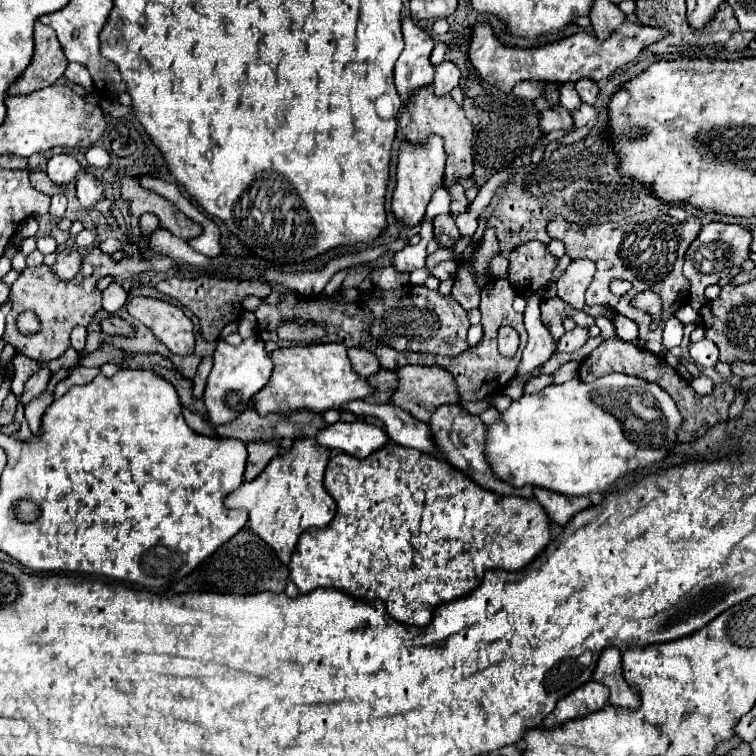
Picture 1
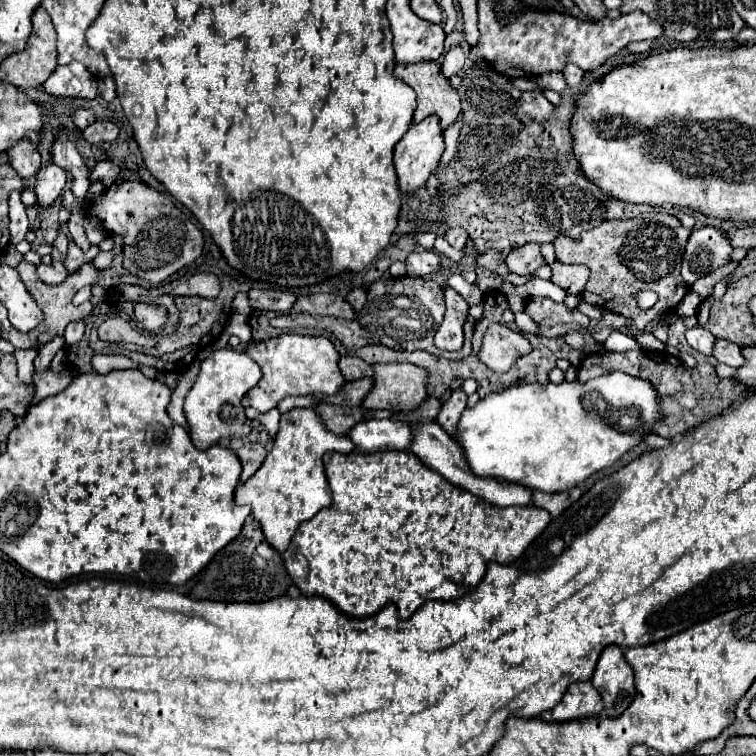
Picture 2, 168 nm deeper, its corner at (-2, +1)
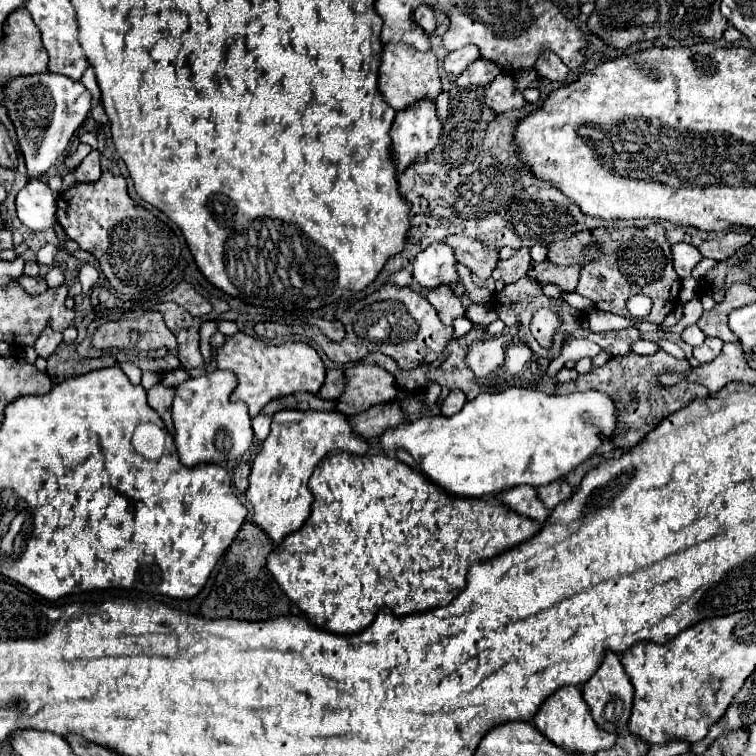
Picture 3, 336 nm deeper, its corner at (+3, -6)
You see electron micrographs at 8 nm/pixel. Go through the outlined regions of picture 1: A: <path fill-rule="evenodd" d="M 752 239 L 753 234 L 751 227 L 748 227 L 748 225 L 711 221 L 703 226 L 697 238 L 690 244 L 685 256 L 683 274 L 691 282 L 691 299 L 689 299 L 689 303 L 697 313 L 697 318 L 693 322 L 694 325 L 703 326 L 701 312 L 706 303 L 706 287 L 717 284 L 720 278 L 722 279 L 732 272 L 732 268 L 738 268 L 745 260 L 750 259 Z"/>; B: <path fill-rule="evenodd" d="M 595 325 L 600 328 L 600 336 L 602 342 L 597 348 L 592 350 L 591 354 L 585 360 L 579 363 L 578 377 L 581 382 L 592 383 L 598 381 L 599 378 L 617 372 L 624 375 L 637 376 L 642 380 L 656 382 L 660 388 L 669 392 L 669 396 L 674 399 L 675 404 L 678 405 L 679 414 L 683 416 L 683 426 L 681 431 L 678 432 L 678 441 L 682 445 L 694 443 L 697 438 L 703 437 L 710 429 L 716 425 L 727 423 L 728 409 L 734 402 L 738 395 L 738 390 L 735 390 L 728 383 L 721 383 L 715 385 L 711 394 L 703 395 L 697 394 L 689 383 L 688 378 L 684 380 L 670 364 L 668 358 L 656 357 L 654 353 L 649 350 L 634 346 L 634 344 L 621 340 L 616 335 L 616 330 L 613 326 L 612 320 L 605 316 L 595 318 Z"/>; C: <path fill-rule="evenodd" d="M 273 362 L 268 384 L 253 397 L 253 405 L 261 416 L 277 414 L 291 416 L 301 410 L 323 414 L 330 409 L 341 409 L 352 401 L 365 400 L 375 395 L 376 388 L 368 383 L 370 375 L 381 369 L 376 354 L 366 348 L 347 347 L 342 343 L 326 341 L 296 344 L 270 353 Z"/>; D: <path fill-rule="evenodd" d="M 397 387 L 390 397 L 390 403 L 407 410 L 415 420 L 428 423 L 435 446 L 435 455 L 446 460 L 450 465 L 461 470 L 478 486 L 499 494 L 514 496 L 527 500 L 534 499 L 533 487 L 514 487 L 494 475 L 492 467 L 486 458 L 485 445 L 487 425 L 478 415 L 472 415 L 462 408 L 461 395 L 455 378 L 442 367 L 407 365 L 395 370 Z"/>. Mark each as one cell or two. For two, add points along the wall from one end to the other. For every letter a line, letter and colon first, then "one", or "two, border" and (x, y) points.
A: one
B: one
C: two, border (347, 347), (347, 357), (353, 369), (367, 379)
D: two, border (459, 405), (457, 403), (440, 405), (430, 416), (428, 423)

